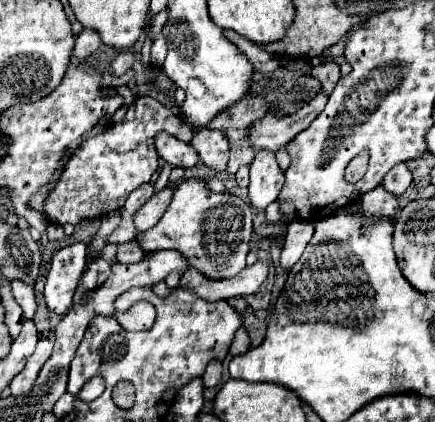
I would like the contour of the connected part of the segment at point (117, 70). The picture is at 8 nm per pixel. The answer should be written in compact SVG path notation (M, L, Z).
M131 52L119 54L119 56L113 60L113 64L111 64L111 74L113 74L113 76L123 76L123 74L133 66L133 62L135 62L135 56L133 56Z

